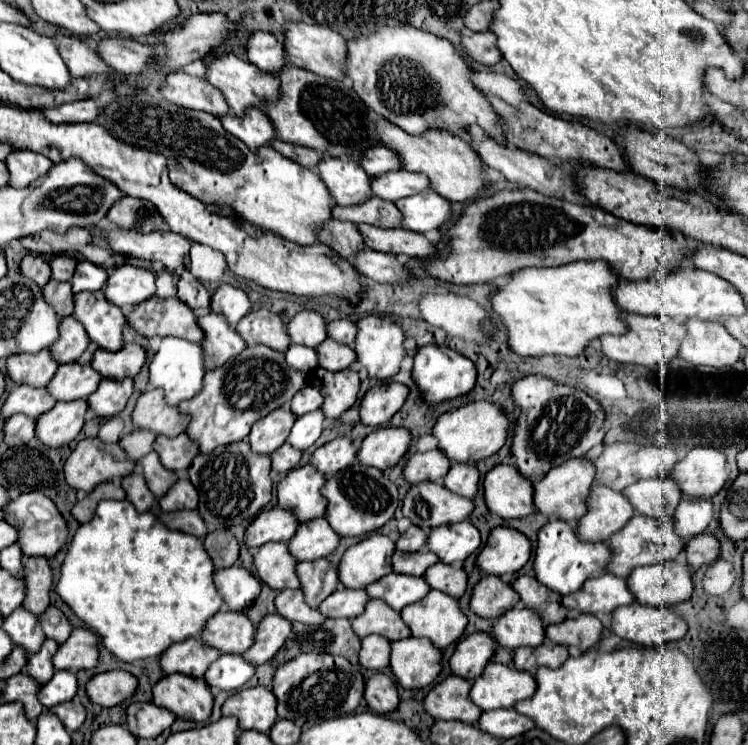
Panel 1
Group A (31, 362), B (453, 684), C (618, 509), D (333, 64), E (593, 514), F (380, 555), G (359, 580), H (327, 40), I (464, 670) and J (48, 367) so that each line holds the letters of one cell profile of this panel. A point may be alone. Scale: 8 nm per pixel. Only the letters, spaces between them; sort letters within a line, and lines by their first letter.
A J
B
C E
D H
F G
I

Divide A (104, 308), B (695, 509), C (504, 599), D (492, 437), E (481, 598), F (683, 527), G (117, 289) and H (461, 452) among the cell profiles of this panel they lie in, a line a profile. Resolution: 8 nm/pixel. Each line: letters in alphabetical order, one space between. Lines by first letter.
A
B F
C E
D H
G

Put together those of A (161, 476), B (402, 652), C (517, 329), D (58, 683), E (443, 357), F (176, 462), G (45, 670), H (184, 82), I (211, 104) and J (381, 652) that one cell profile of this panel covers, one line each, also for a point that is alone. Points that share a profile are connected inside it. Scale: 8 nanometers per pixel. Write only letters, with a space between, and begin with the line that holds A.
A
B
C
D
E
F
G
H I
J

